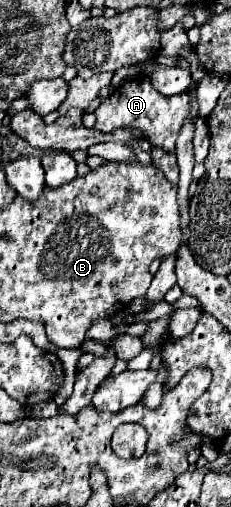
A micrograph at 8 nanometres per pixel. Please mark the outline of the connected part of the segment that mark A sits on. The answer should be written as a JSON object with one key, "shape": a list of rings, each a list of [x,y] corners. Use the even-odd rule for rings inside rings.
{"shape":[[[136,77],[132,81],[122,83],[102,105],[96,109],[96,129],[102,133],[110,133],[120,127],[136,127],[142,129],[152,145],[166,145],[166,151],[174,151],[176,137],[184,125],[184,117],[188,115],[188,93],[178,95],[162,95],[158,93],[150,77]]]}

